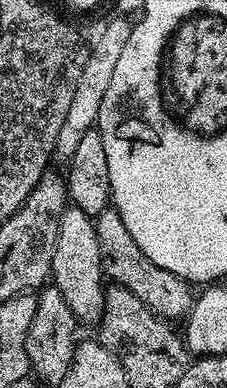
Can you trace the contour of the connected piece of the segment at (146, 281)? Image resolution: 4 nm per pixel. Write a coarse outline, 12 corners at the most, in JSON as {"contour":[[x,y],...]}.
{"contour":[[121,213],[94,220],[104,276],[182,320],[192,284],[141,253]]}

